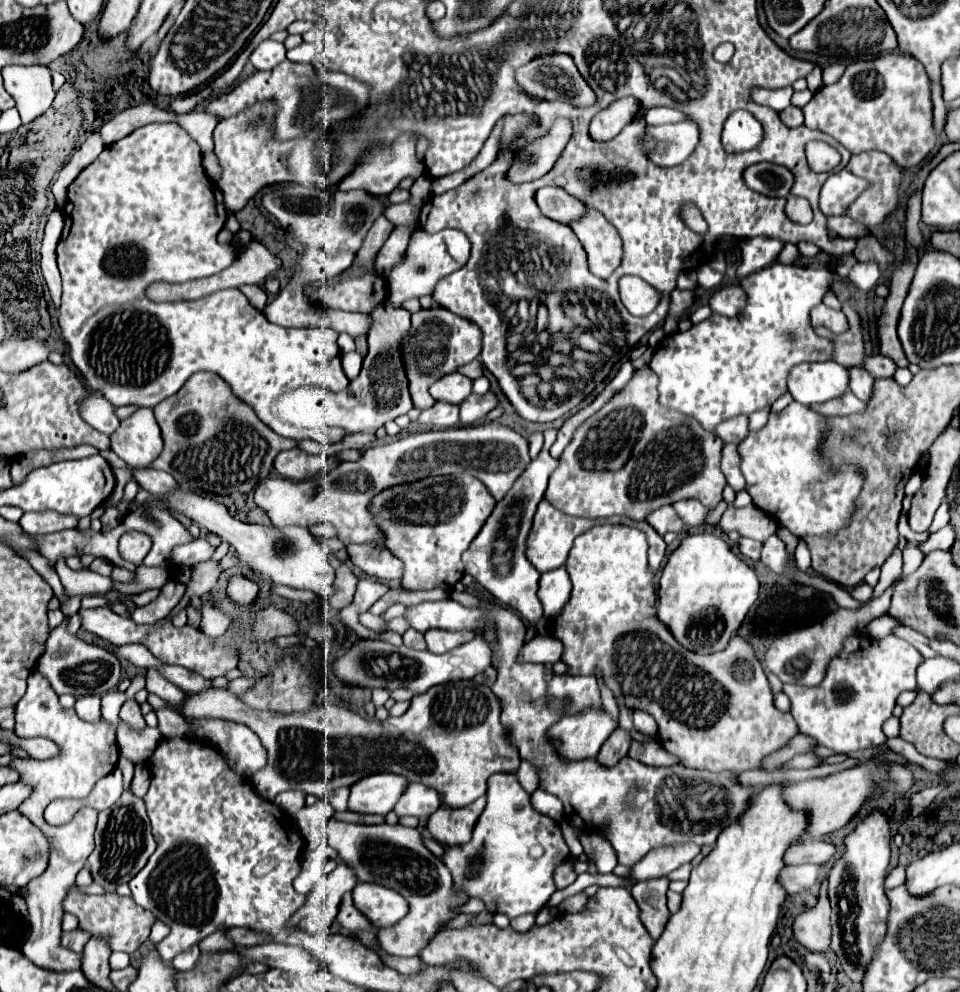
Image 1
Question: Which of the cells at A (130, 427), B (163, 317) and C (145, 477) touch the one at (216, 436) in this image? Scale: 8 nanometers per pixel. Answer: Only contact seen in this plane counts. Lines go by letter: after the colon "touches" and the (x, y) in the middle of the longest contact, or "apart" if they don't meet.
A: touches (161, 435)
B: touches (235, 397)
C: touches (167, 473)

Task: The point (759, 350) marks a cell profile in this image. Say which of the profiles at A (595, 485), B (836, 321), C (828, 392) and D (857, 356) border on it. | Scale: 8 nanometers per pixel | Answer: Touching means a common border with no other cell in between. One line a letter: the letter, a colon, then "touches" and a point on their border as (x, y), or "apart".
A: touches (672, 407)
B: touches (809, 314)
C: touches (800, 363)
D: touches (825, 339)

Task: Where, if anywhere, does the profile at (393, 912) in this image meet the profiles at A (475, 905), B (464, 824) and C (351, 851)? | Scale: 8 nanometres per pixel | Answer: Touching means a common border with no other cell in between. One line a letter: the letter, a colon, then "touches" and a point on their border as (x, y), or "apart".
A: apart
B: apart
C: touches (395, 891)

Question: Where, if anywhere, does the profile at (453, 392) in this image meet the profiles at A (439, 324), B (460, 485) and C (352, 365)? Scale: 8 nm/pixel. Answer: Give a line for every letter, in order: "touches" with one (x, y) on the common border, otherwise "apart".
A: touches (436, 381)
B: apart
C: apart

